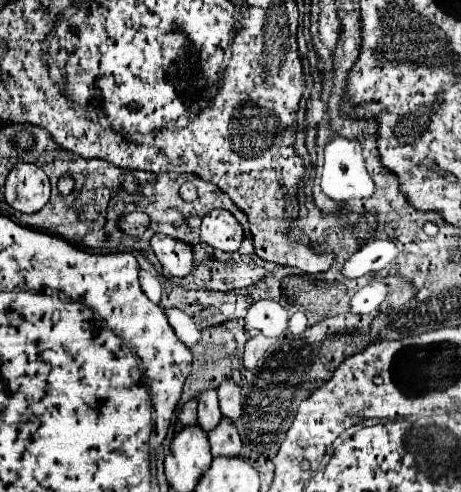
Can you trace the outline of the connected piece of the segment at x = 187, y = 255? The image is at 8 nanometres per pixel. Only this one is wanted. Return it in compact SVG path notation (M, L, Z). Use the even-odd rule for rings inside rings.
M160 233L150 239L150 245L168 275L180 279L180 277L186 277L188 273L192 273L192 269L194 269L192 245L182 243L182 241L172 241L172 237L160 235Z

